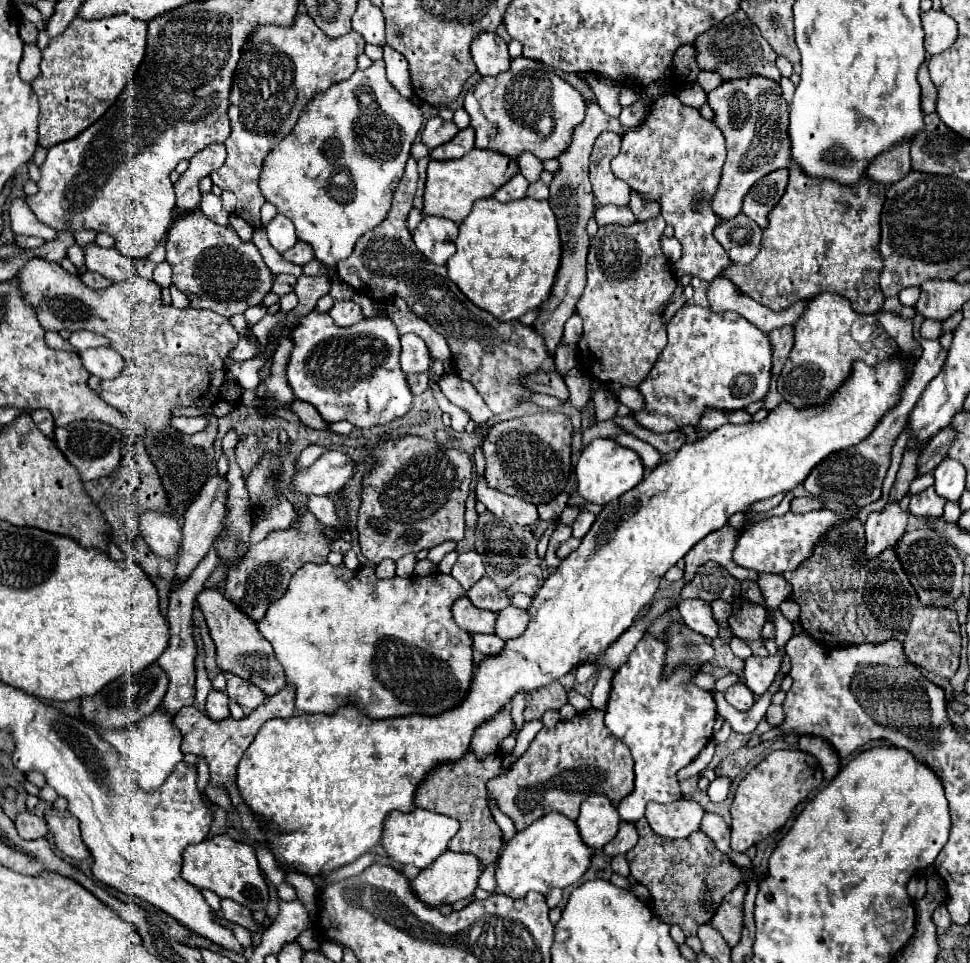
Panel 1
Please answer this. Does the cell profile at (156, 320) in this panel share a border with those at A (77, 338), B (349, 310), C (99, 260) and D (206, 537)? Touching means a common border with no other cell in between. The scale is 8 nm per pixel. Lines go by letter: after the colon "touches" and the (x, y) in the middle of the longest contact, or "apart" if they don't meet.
A: touches (93, 332)
B: apart
C: touches (125, 279)
D: touches (198, 493)

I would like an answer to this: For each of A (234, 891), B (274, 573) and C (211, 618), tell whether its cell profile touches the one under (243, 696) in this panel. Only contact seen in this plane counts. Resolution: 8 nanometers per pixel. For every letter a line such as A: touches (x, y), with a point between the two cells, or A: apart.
A: apart
B: apart
C: touches (249, 681)

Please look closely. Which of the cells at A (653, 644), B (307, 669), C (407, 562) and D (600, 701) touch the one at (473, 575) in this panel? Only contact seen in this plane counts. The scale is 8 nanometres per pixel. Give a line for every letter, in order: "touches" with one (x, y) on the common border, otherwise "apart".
A: apart
B: touches (457, 581)
C: apart
D: apart

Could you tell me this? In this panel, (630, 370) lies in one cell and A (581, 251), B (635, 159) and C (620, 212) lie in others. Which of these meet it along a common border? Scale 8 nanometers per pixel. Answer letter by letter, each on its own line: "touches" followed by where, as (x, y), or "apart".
A: touches (585, 274)
B: touches (673, 272)
C: touches (618, 223)

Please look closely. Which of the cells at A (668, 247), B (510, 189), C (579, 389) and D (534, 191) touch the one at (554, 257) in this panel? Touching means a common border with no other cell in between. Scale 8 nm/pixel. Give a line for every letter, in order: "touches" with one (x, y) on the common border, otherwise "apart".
A: apart
B: touches (507, 202)
C: apart
D: touches (536, 199)

